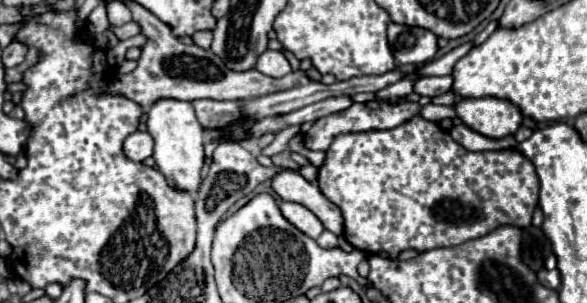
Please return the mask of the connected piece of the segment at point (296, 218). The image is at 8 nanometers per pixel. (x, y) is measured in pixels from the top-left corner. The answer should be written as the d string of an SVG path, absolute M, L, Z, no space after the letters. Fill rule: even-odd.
M282 203L280 205L280 211L282 211L282 215L296 227L296 229L300 229L302 233L306 233L308 237L312 237L312 239L318 239L320 237L320 233L324 231L324 225L322 225L322 221L310 211L310 209L306 209L304 205L300 205L300 203Z

